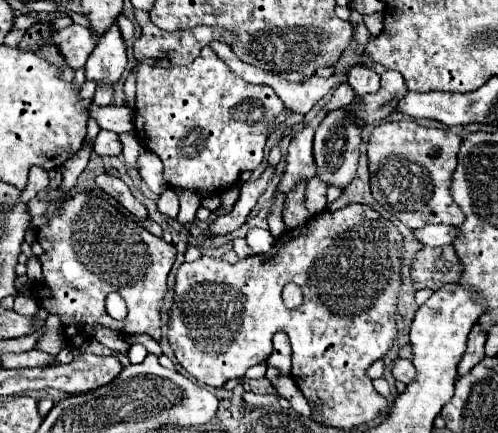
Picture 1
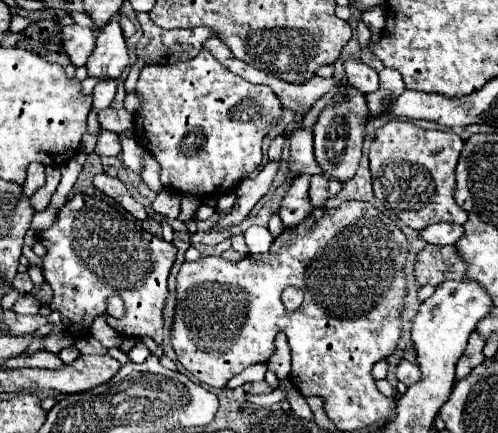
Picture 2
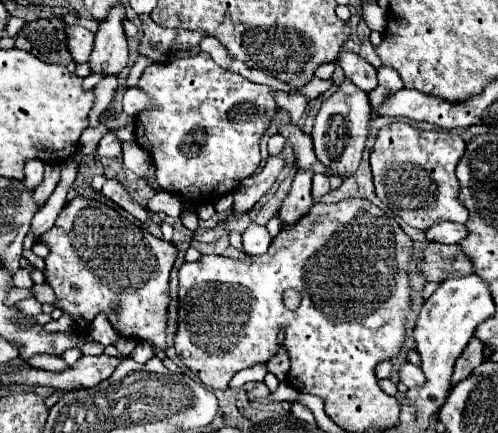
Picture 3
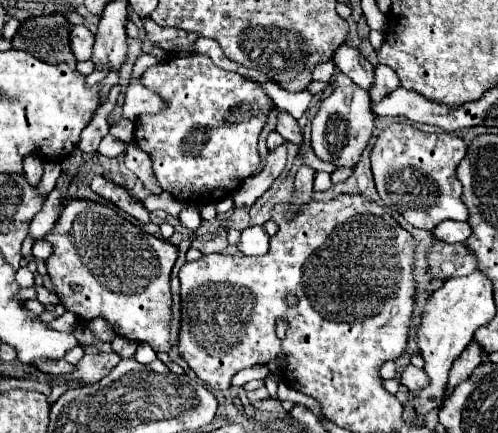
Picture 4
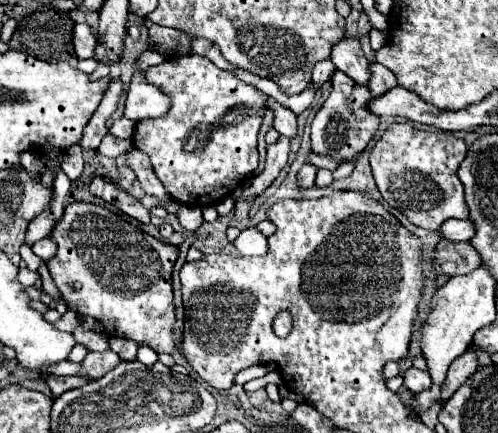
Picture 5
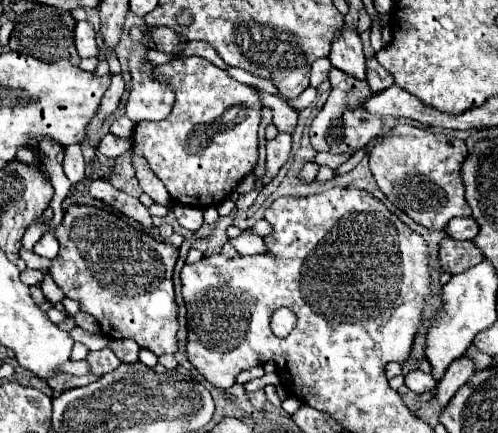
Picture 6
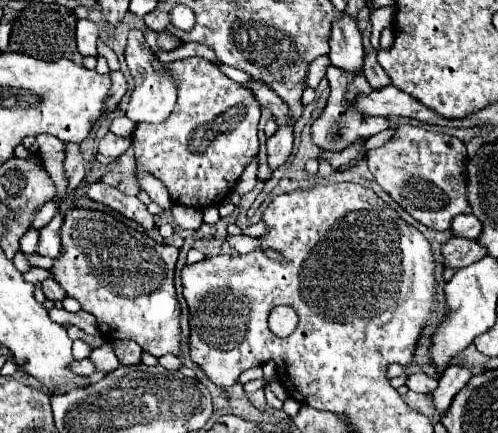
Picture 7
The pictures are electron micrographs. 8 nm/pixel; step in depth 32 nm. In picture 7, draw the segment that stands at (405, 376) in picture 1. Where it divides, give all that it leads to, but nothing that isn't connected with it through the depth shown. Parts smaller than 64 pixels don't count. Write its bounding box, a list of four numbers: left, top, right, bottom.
[406,372,438,394]

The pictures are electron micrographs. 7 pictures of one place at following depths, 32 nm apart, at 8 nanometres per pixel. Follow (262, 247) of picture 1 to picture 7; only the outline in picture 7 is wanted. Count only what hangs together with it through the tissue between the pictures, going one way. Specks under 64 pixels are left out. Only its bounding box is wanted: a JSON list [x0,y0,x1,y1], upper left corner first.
[226,234,258,254]

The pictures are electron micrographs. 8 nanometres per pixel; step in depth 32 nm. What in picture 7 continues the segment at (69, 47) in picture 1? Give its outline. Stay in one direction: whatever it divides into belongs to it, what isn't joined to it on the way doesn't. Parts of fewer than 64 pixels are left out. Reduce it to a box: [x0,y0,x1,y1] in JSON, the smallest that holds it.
[76,20,98,56]

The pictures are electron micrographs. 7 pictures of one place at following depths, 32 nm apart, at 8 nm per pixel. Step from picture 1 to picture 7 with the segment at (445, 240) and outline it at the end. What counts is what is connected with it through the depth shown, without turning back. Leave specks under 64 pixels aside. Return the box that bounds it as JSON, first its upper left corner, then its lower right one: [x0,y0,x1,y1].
[452,214,482,238]

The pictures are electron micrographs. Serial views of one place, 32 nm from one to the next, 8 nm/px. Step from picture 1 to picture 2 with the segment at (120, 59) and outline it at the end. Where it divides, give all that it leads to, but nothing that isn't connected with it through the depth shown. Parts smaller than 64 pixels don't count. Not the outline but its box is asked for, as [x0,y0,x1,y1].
[86,12,128,78]

